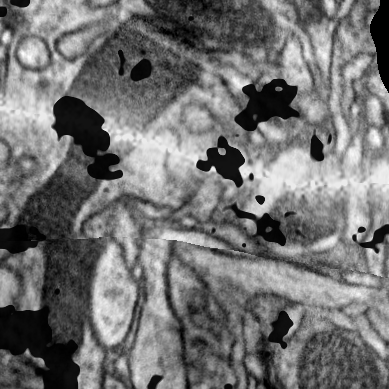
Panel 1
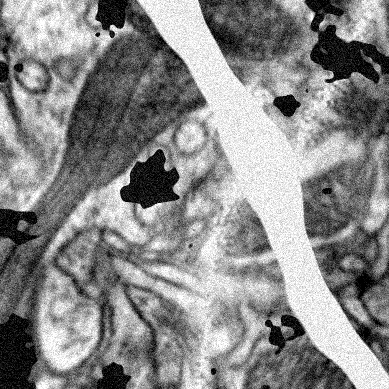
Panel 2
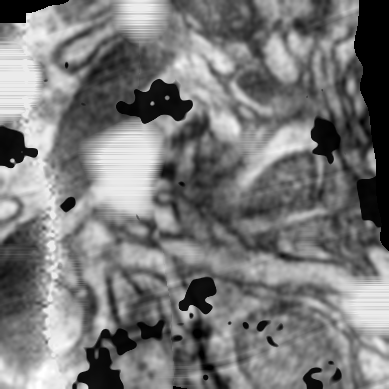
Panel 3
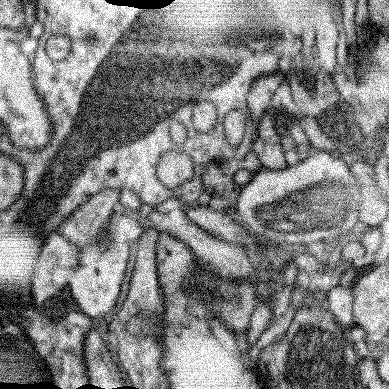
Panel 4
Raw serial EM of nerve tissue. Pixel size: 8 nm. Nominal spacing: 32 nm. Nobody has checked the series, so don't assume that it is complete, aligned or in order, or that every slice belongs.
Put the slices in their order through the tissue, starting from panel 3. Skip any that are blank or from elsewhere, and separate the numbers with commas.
3, 1, 2, 4

